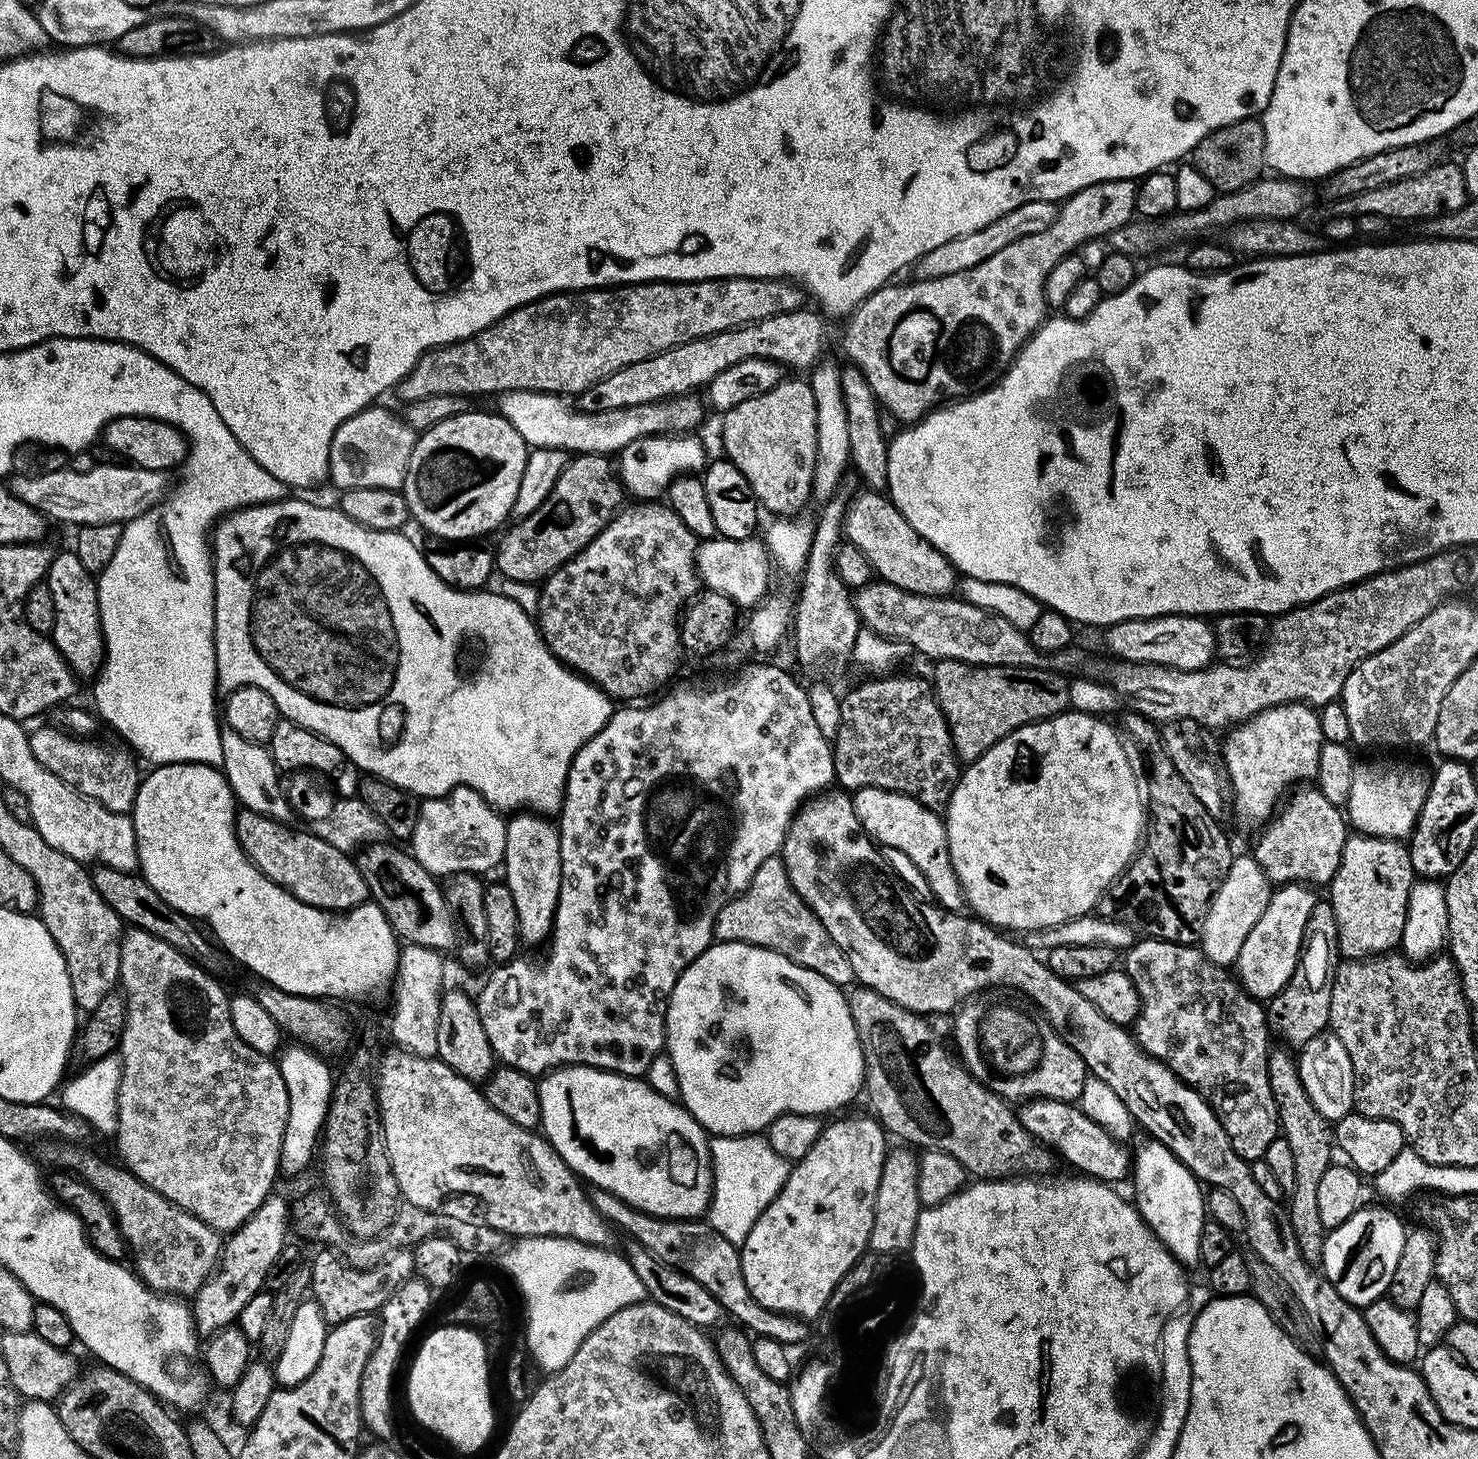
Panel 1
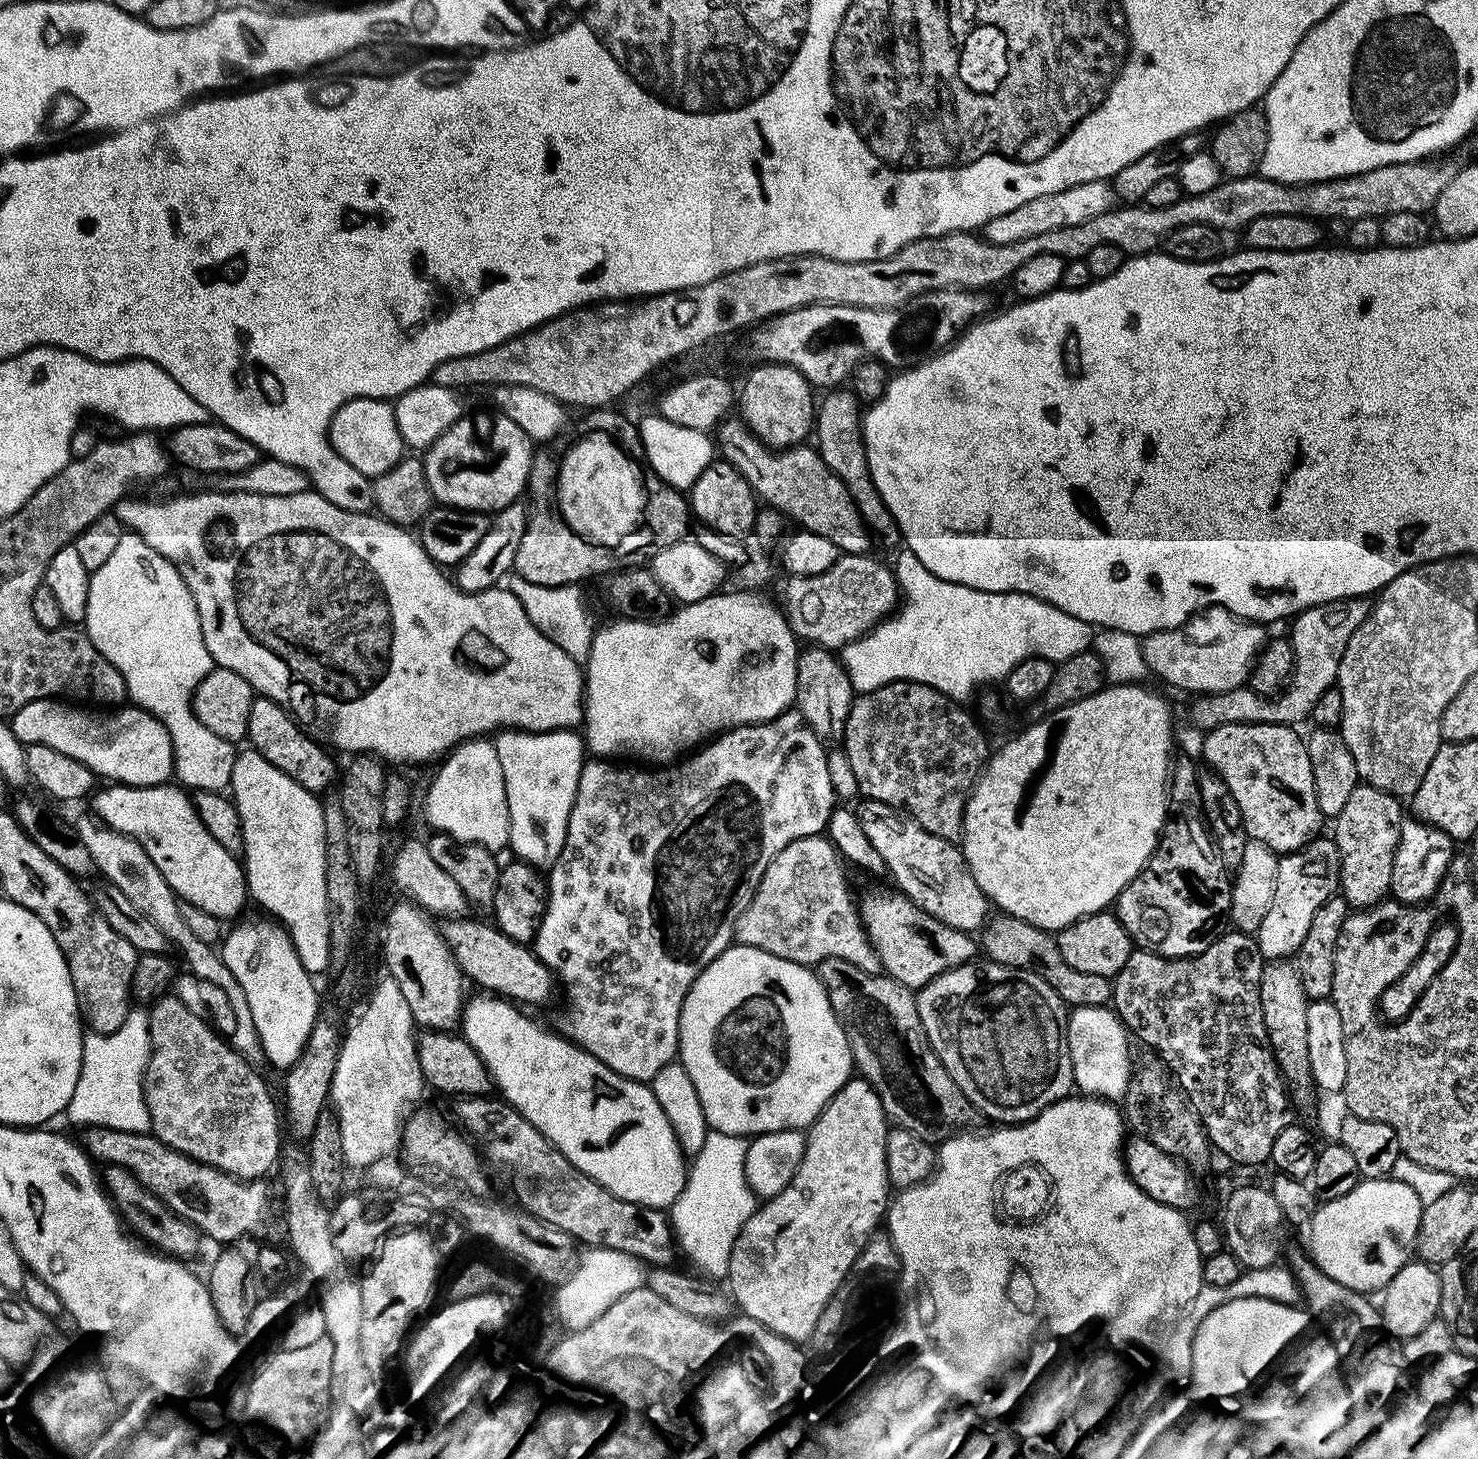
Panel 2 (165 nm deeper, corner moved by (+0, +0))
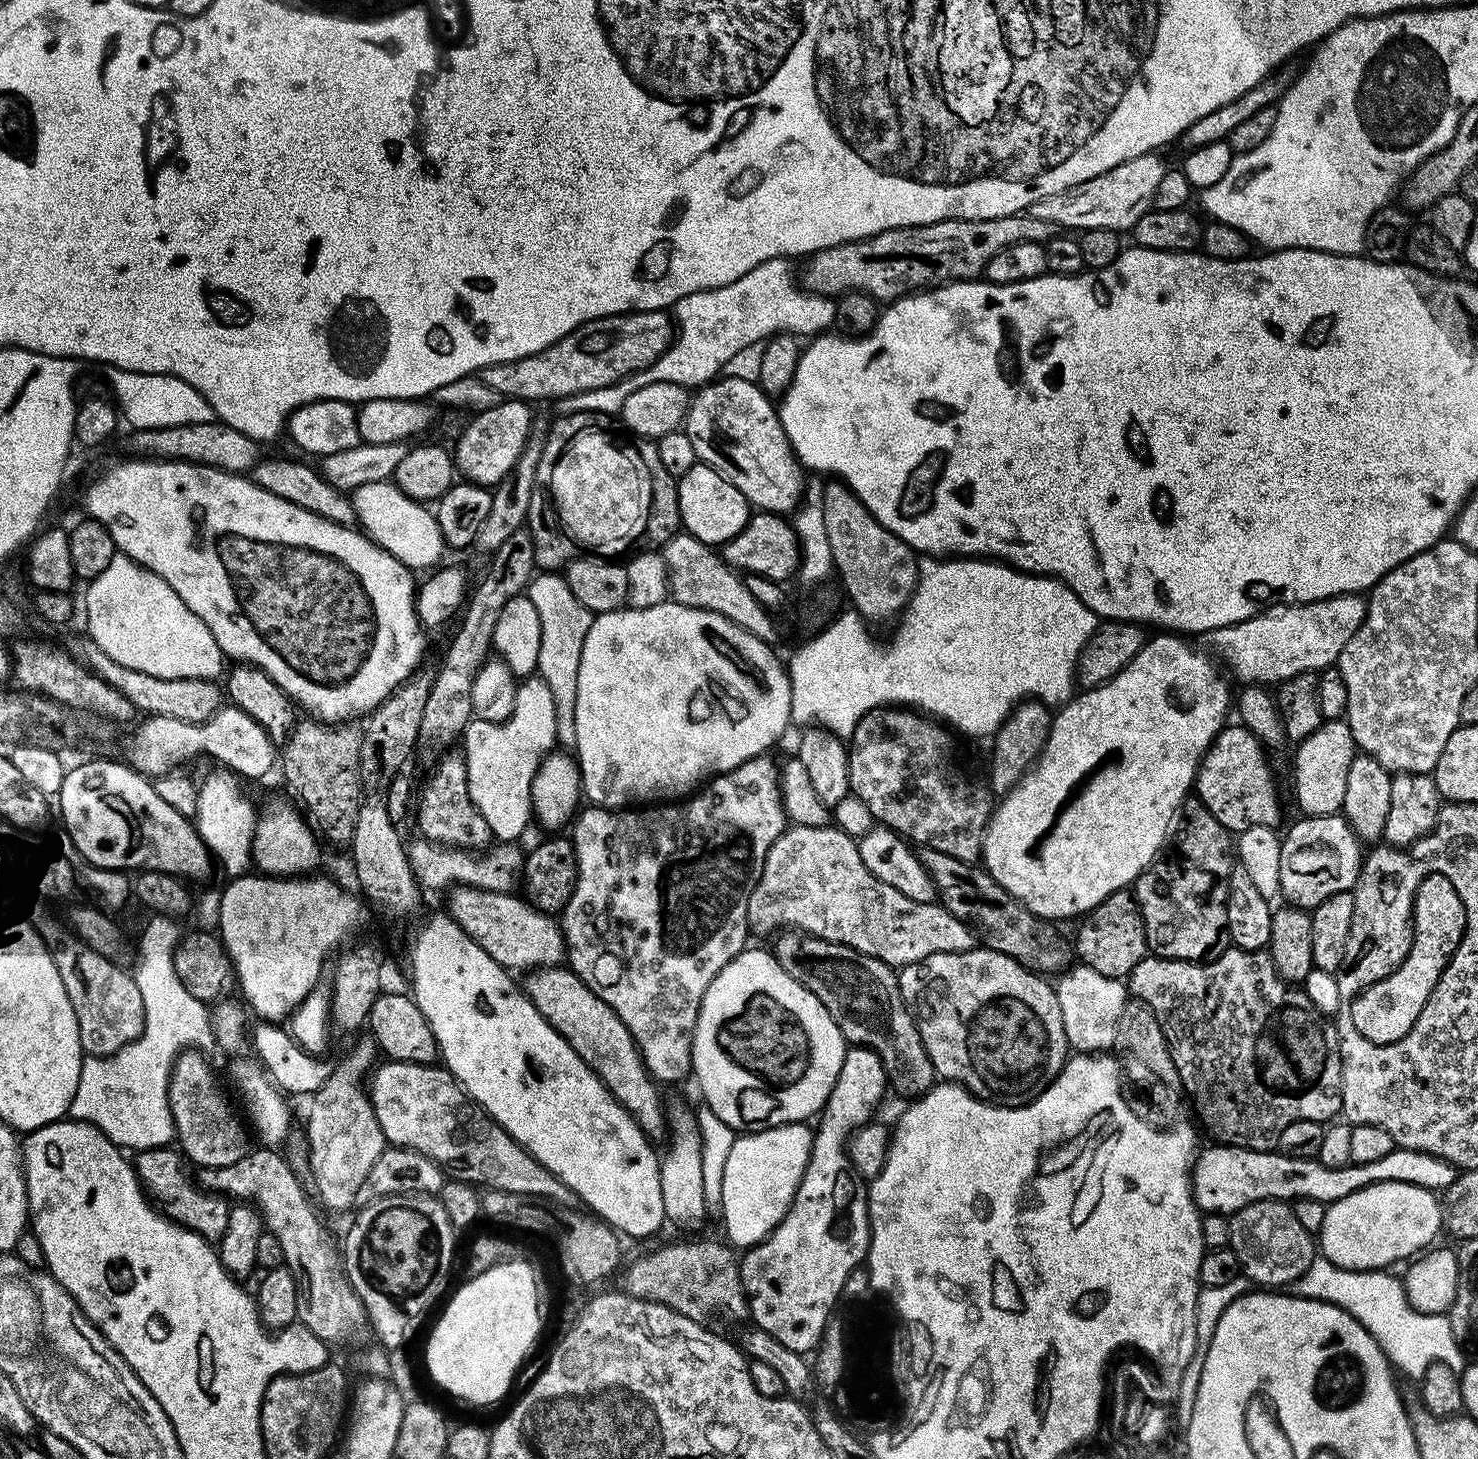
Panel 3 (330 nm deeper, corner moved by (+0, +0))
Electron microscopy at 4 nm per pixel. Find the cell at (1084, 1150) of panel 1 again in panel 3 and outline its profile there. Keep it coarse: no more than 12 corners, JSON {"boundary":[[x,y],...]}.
{"boundary":[[1216,1144],[1190,1173],[1201,1213],[1259,1200],[1341,1200],[1371,1184],[1443,1193],[1450,1162],[1393,1146],[1365,1164],[1322,1166]]}

